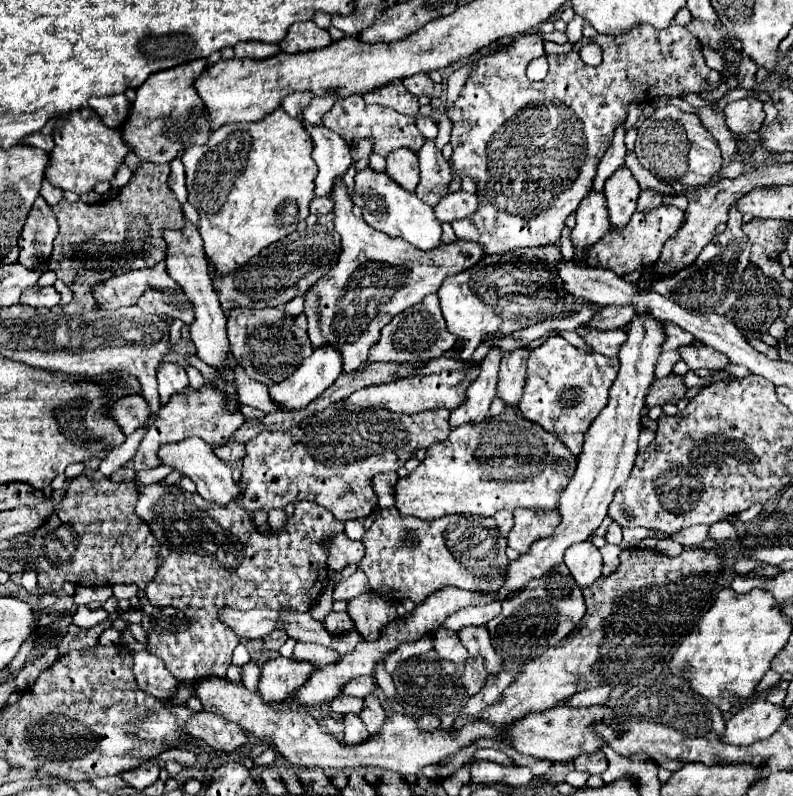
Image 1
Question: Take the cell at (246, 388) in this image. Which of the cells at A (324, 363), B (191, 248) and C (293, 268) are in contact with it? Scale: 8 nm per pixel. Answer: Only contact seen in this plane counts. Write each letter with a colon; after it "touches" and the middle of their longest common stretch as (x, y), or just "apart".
A: touches (272, 399)
B: touches (232, 379)
C: apart

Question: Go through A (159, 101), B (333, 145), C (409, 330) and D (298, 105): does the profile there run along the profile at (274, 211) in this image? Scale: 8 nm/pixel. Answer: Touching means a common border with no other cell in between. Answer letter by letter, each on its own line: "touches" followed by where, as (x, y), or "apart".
A: touches (201, 144)
B: touches (312, 157)
C: apart
D: touches (288, 113)

